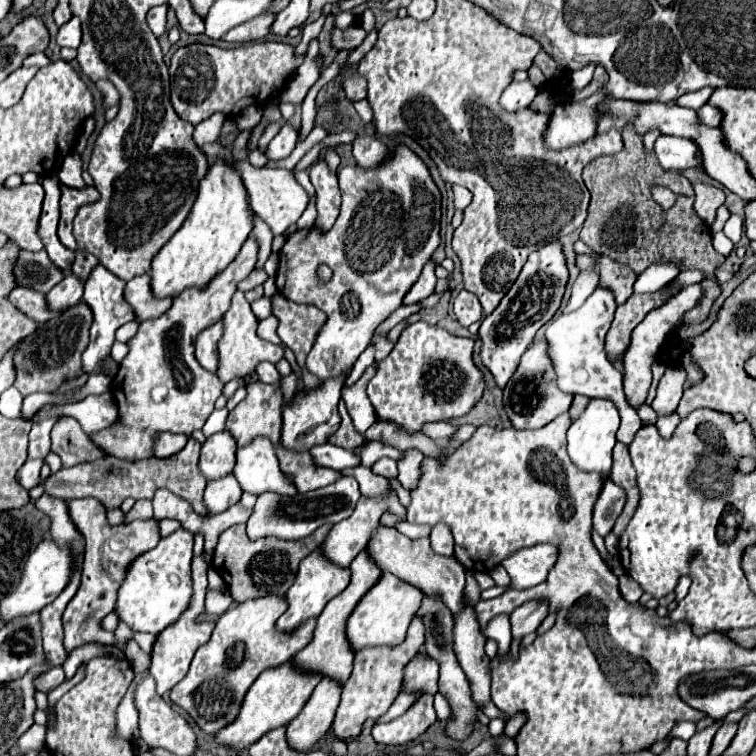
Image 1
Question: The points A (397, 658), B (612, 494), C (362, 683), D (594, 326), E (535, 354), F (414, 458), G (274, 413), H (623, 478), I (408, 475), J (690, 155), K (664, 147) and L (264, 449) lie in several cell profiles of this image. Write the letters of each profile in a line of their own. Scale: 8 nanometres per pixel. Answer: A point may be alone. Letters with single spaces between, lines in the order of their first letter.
A C
B
D
E
F I
G
H
J K
L

